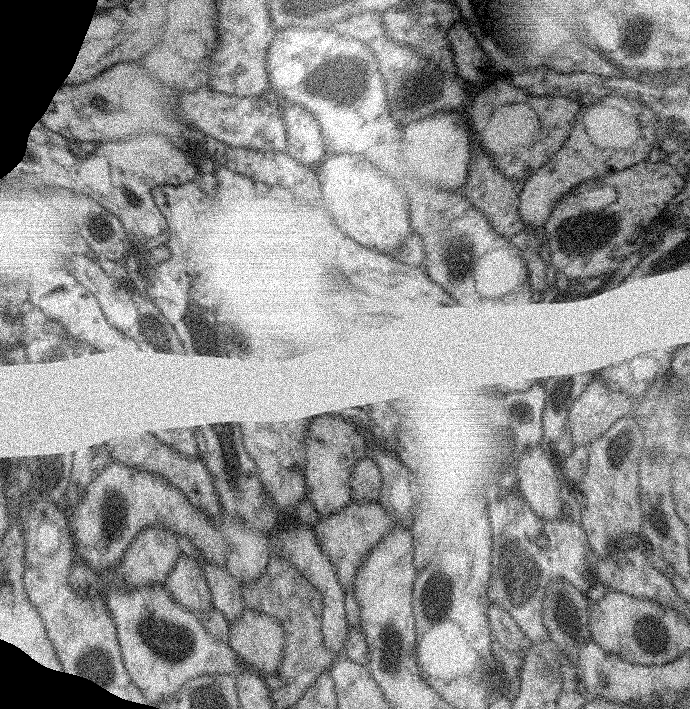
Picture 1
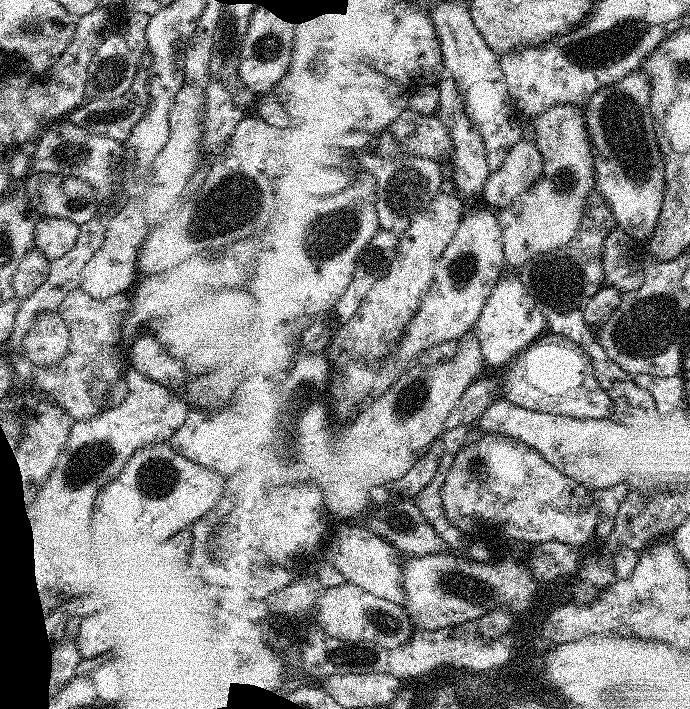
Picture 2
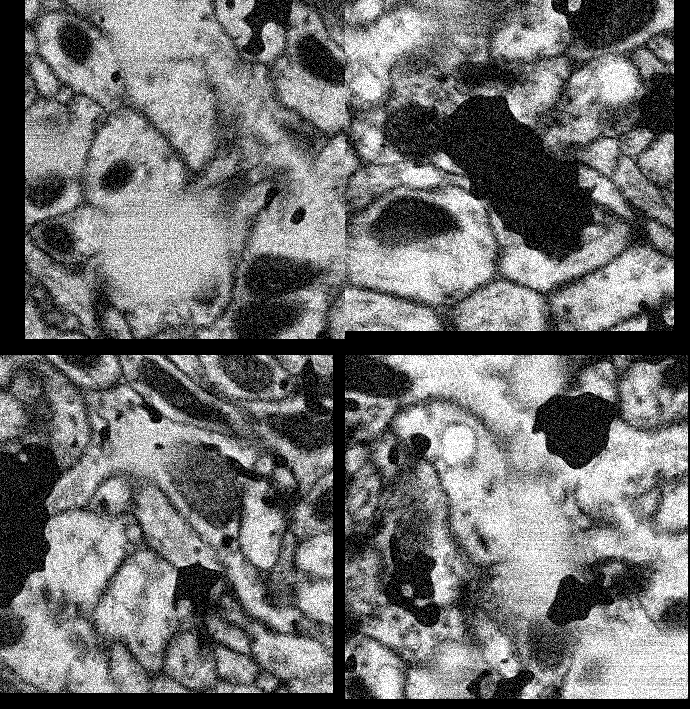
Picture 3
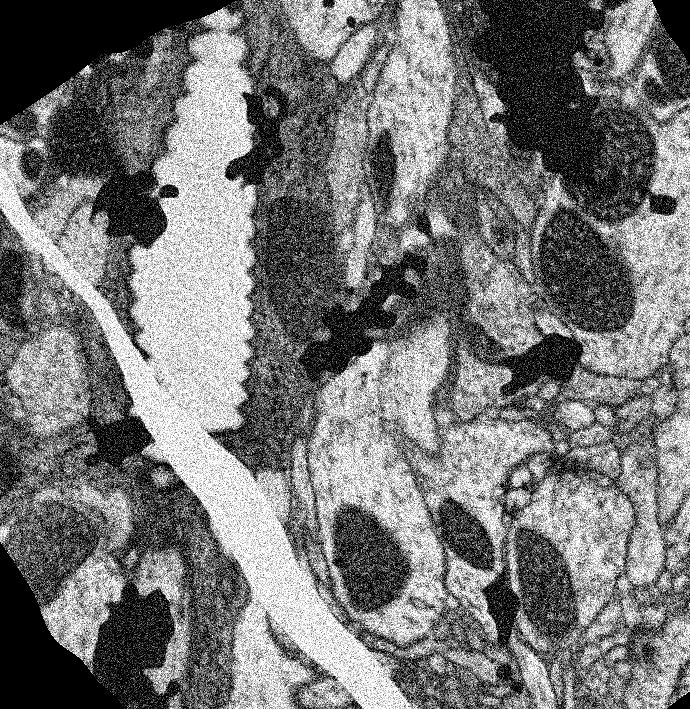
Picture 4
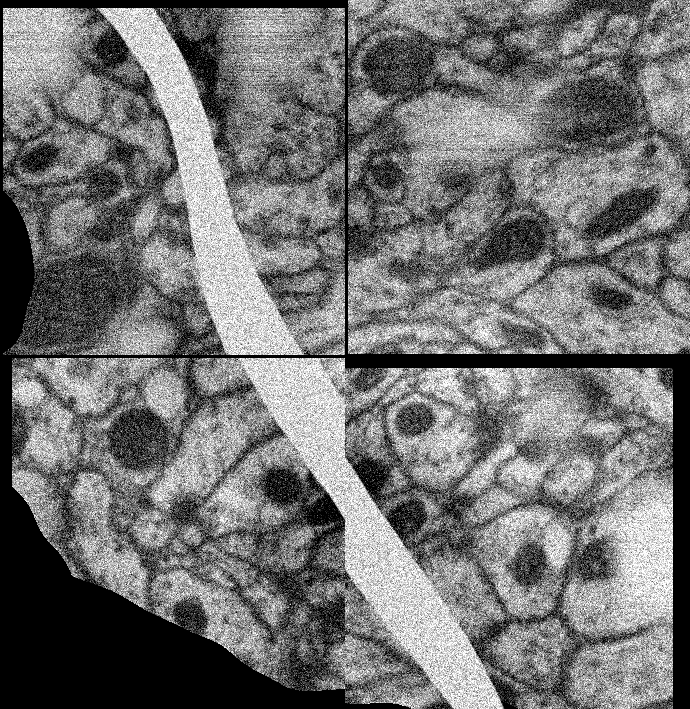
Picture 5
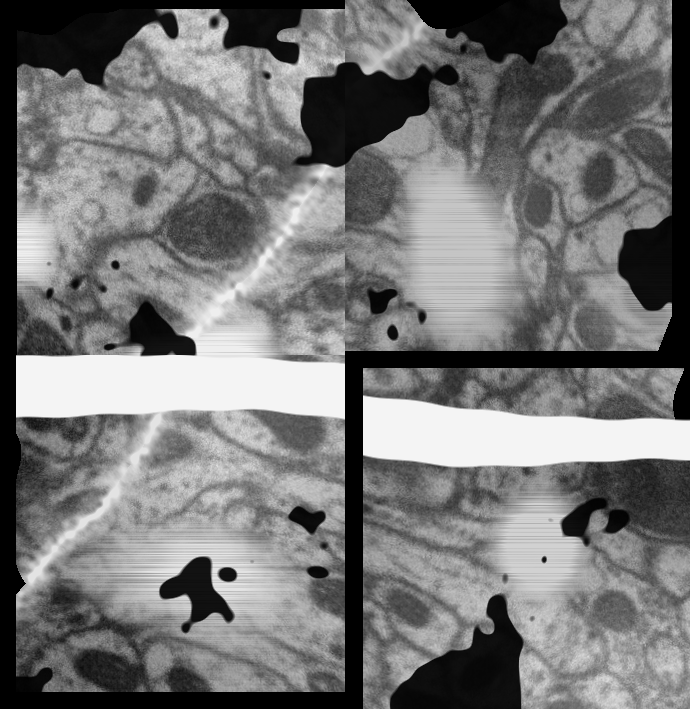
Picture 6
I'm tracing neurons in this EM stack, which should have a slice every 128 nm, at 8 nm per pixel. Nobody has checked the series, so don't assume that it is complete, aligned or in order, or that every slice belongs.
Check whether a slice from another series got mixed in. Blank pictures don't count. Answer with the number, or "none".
4

